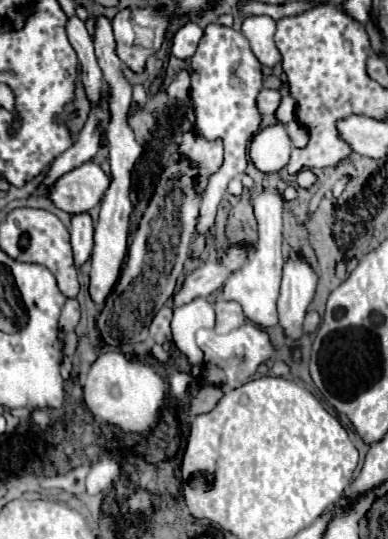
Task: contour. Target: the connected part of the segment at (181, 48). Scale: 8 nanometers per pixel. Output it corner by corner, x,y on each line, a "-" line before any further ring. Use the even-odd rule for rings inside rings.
189,21
185,23
175,35
173,35
173,45
171,45
171,53
177,57
177,59
189,59
195,51
197,51
197,45
201,41
201,35
203,35
203,29

